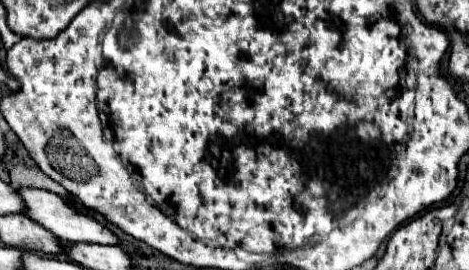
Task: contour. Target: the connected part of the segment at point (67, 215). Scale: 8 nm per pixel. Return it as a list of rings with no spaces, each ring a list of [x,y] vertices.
[[[19,189],[17,191],[25,203],[23,215],[31,217],[33,223],[41,223],[41,227],[53,231],[59,239],[69,239],[69,241],[87,241],[87,243],[101,243],[101,245],[117,245],[119,239],[101,223],[97,223],[89,215],[77,213],[73,207],[69,207],[59,195],[45,191],[45,189]]]

